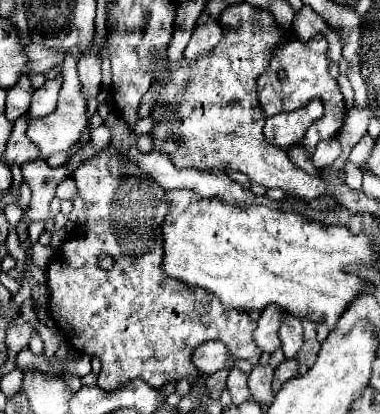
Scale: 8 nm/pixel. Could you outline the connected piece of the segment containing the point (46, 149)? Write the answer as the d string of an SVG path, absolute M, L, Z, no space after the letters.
M66 57L62 63L62 77L64 77L64 85L62 85L62 95L58 99L58 107L54 113L42 117L42 119L30 119L28 123L28 131L26 135L40 147L40 155L46 159L58 151L68 151L72 143L76 143L82 135L82 131L88 125L88 105L86 105L86 97L82 91L82 83L78 79L78 69L76 69L76 59L74 57Z

